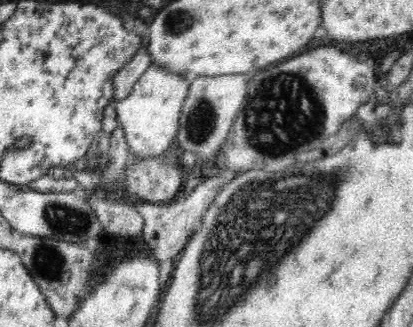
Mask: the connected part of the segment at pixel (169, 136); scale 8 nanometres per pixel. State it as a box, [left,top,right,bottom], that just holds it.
[109,63,190,158]

